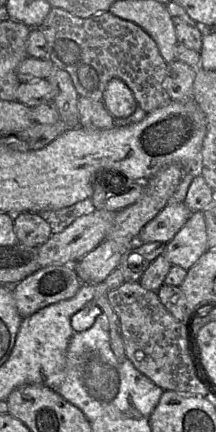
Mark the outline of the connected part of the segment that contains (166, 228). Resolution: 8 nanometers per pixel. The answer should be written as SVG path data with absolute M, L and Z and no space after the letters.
M185 202L168 203L151 221L140 231L137 242L141 244L151 242L170 242L187 222L192 212Z

